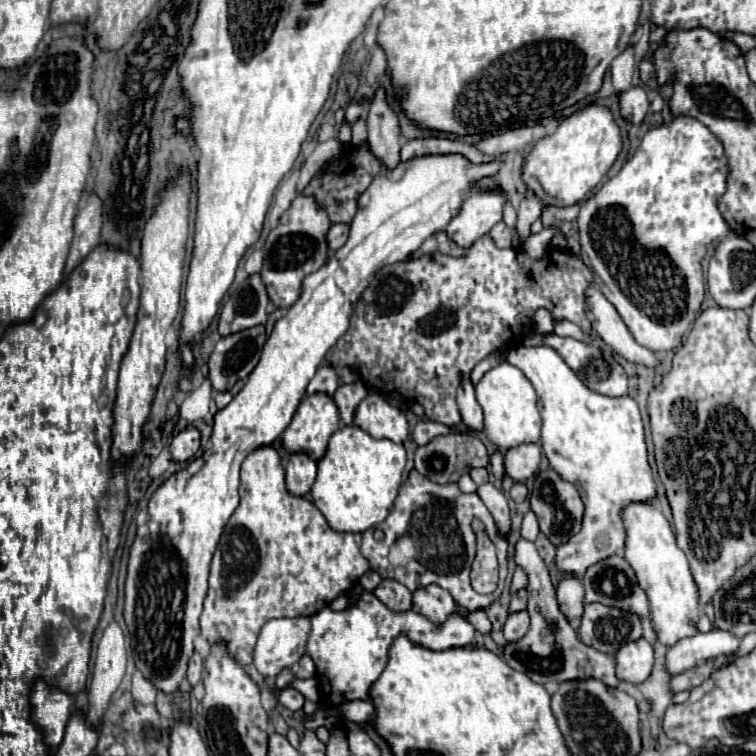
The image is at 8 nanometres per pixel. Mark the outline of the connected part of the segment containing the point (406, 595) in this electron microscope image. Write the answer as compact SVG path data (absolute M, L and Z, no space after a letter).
M382 580L374 590L376 598L384 602L392 612L408 612L412 610L412 592L396 580Z

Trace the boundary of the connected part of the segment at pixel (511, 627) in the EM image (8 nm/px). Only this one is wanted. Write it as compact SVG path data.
M520 610L520 612L512 612L508 614L508 620L504 624L504 636L508 642L516 642L520 640L526 632L528 632L528 612L526 610Z

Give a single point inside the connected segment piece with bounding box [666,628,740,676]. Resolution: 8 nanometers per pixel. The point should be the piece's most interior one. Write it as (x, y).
(697, 650)

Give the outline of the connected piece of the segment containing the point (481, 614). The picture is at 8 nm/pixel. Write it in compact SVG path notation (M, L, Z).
M474 610L474 612L468 612L464 618L468 618L468 622L472 622L472 626L482 632L482 634L488 634L490 632L490 620L486 616L486 610Z

